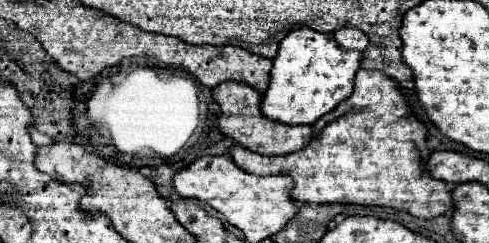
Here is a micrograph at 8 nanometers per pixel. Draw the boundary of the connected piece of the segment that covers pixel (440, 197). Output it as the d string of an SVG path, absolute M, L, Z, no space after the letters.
M360 69L356 73L354 93L342 101L334 111L318 119L314 125L314 135L310 145L306 145L298 153L282 155L282 157L264 157L252 153L244 147L232 149L232 159L238 167L252 175L290 175L294 177L292 197L302 203L352 203L352 205L380 205L396 211L406 211L420 219L432 219L452 211L452 195L444 181L430 177L426 171L426 161L430 157L430 149L426 145L428 129L426 125L412 113L412 107L398 83L380 71Z

